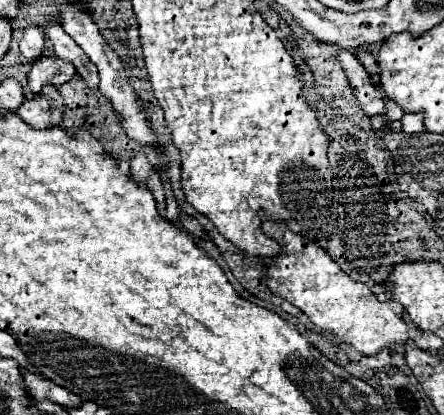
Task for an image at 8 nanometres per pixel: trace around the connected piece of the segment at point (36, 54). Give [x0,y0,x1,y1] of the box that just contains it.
[19,26,45,62]

